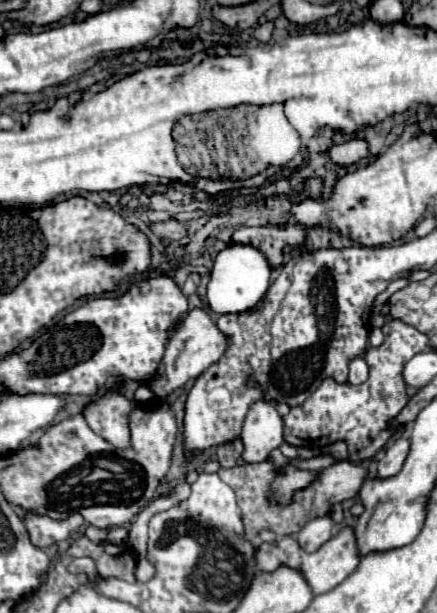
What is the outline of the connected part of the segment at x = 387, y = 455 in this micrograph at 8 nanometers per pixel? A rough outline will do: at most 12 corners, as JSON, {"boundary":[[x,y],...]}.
{"boundary":[[396,439],[378,461],[378,477],[396,475],[410,451]]}

